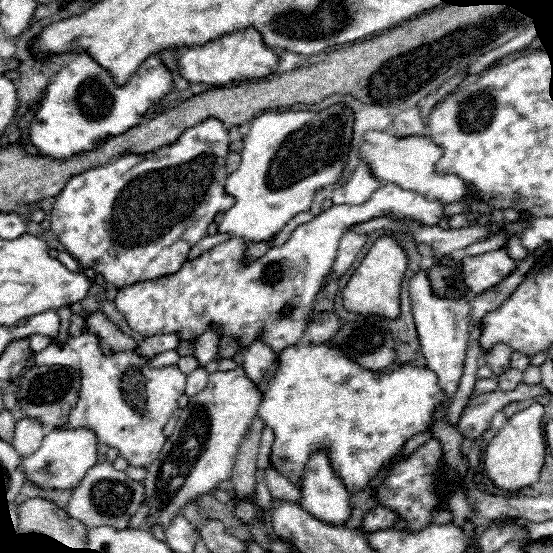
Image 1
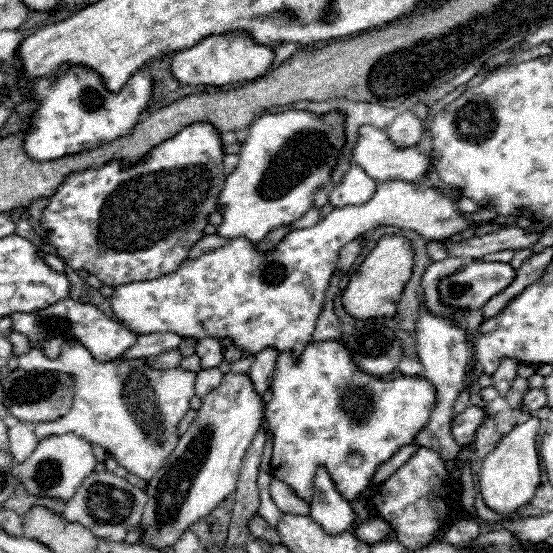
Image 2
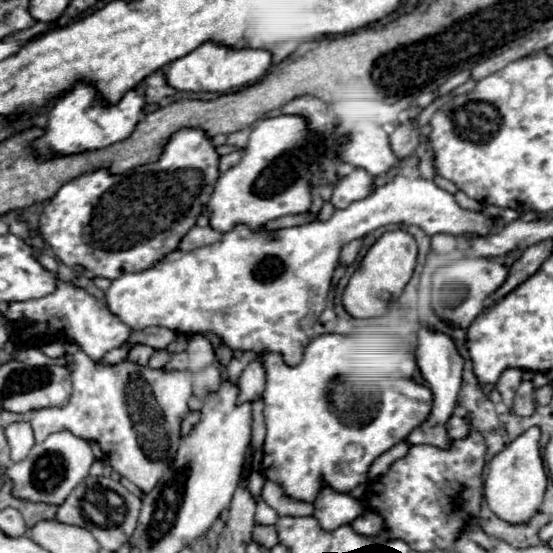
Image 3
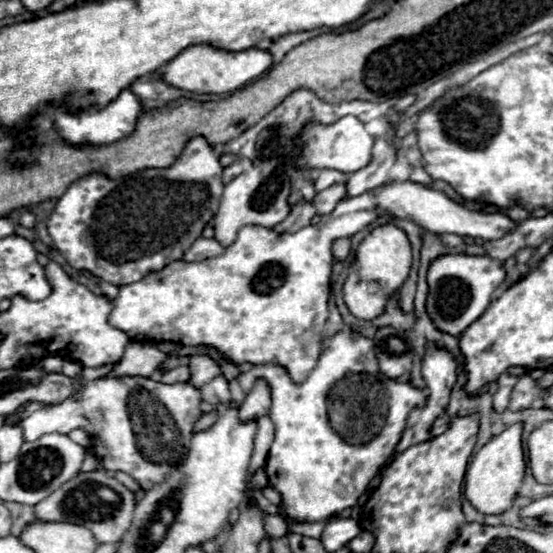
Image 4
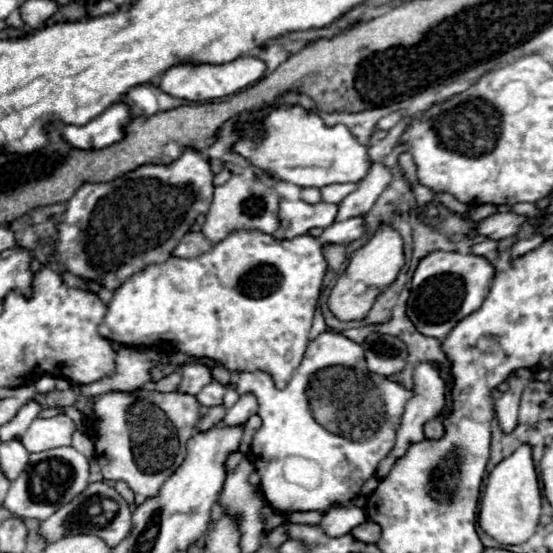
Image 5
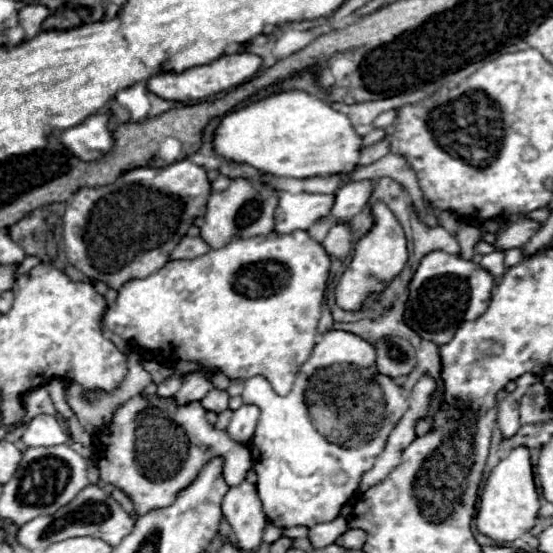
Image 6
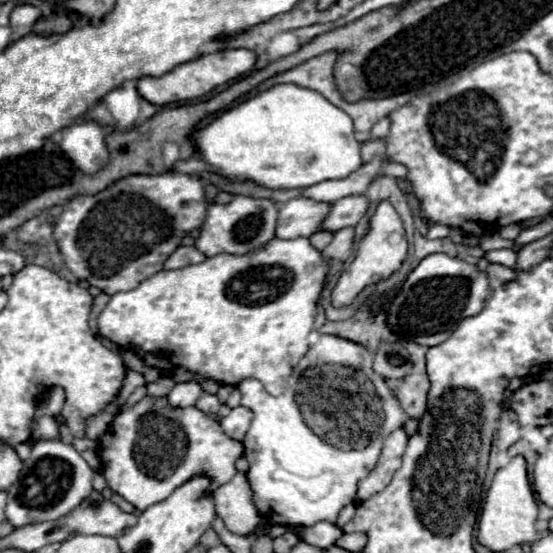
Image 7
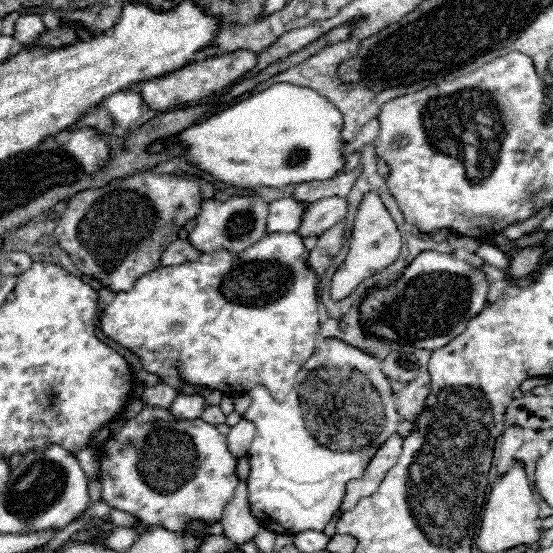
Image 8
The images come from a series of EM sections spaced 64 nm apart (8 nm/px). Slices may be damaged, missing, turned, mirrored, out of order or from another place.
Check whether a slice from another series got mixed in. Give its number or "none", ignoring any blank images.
none

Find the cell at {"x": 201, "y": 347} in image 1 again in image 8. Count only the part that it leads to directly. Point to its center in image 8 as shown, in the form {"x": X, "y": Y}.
{"x": 187, "y": 407}

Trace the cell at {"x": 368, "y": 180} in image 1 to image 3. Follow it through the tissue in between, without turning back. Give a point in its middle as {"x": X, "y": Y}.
{"x": 357, "y": 186}

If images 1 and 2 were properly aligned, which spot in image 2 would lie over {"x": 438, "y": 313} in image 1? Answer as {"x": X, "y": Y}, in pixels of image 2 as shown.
{"x": 441, "y": 319}

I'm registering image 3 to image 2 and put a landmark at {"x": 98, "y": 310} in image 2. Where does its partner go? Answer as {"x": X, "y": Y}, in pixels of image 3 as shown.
{"x": 94, "y": 302}

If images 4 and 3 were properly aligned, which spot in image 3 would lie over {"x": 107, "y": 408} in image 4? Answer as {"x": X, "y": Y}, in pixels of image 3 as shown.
{"x": 108, "y": 408}

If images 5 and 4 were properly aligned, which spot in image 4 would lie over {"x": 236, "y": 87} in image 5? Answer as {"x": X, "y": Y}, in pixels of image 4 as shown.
{"x": 238, "y": 83}

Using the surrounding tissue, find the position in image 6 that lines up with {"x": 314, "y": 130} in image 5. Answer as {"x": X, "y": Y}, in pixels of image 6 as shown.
{"x": 318, "y": 122}

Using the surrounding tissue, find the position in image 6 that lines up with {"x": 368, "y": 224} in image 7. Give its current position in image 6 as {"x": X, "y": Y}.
{"x": 360, "y": 220}

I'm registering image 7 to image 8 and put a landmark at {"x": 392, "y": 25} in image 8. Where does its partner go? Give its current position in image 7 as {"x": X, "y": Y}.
{"x": 394, "y": 26}

